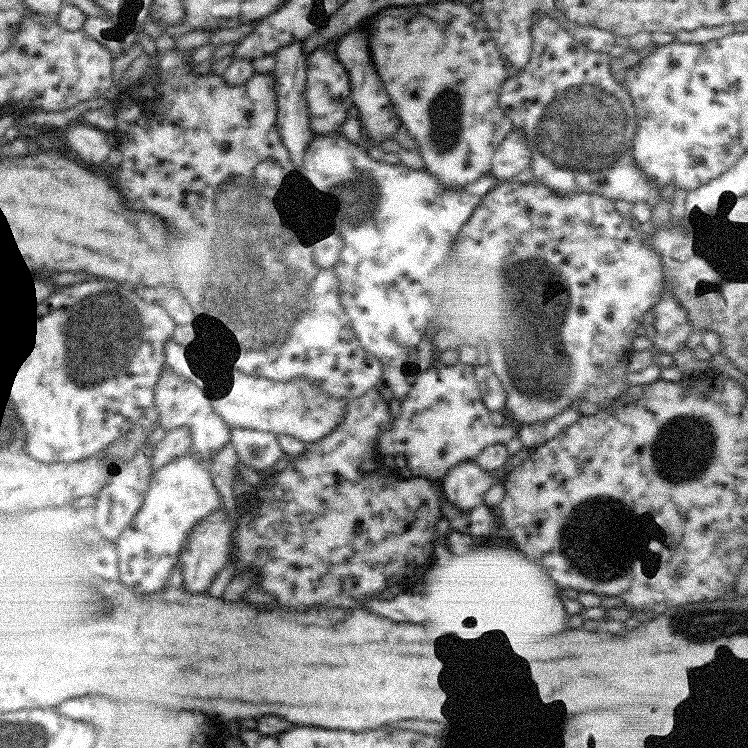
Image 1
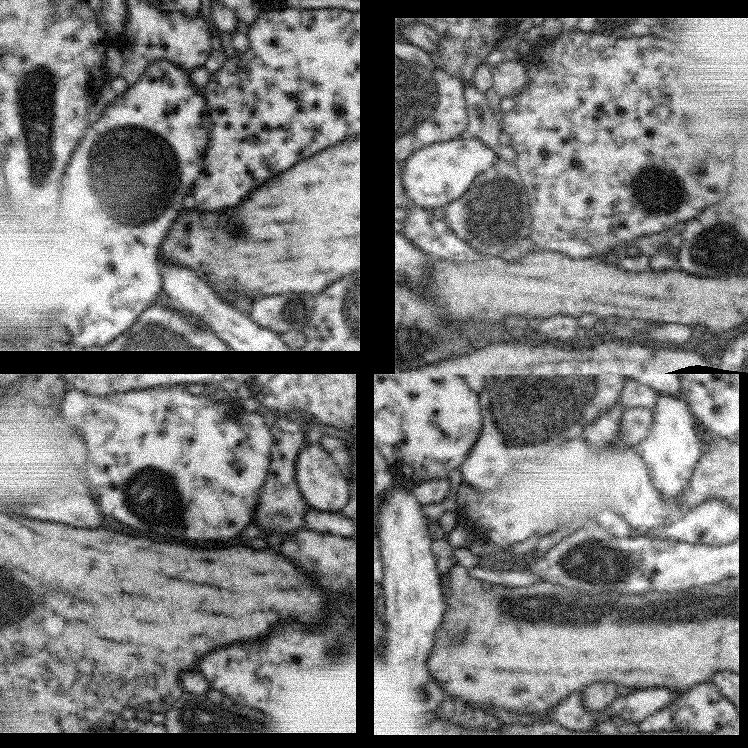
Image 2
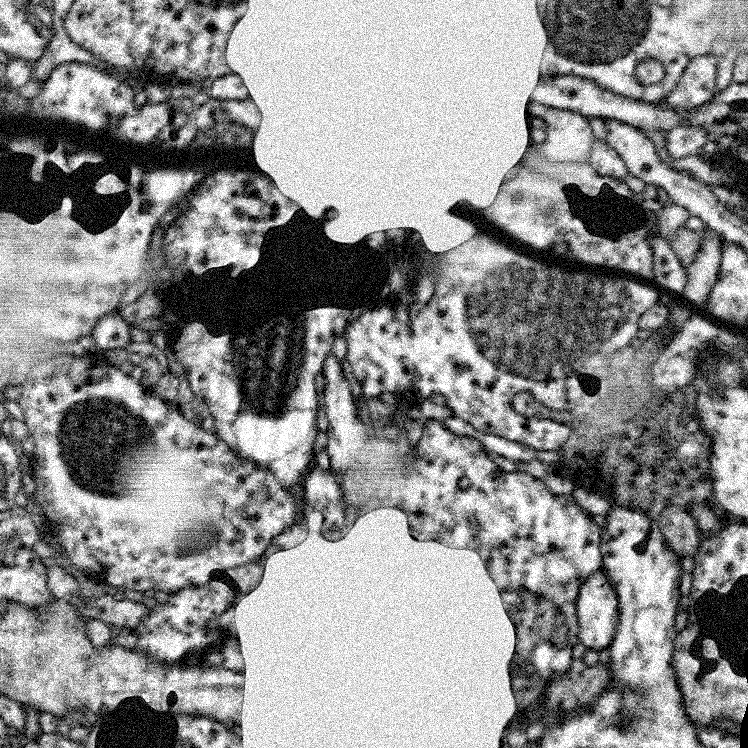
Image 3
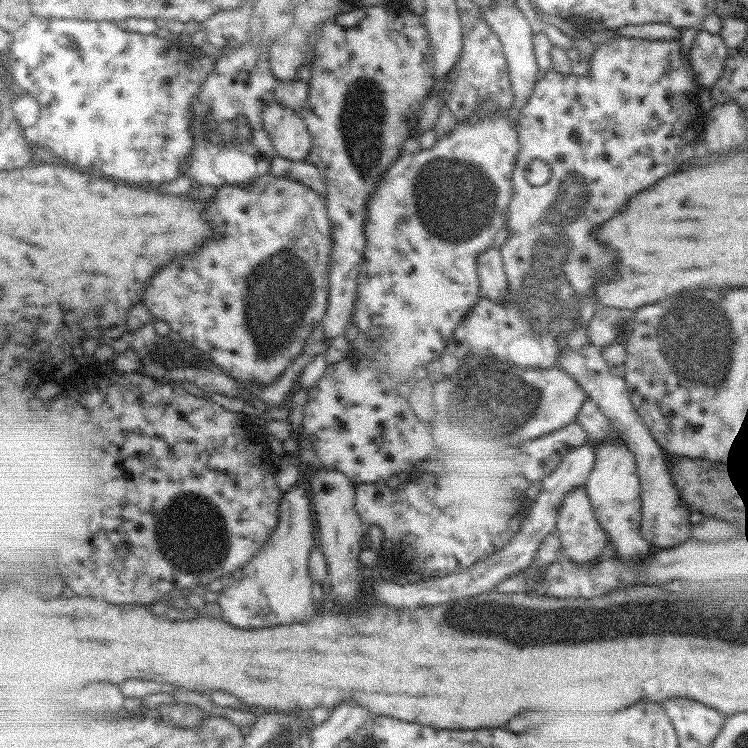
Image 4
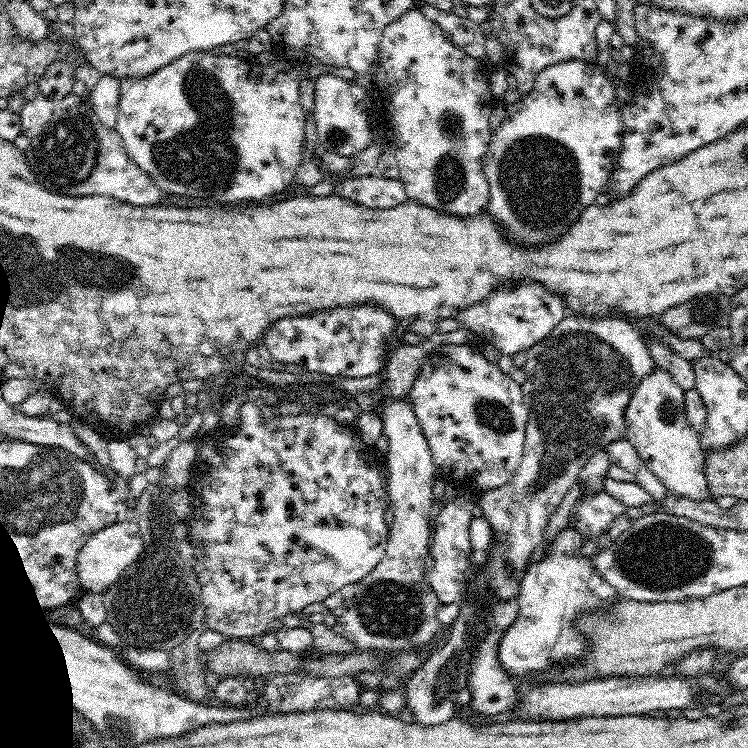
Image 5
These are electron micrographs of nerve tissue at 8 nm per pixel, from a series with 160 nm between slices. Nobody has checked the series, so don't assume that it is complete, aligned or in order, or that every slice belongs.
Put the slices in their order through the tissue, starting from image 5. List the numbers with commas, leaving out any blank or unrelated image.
5, 2, 4, 1, 3

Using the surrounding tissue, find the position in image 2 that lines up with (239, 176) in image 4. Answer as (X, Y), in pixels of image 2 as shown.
(288, 542)

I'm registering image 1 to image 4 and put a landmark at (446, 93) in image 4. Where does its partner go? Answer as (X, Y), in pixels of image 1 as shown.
(365, 89)

